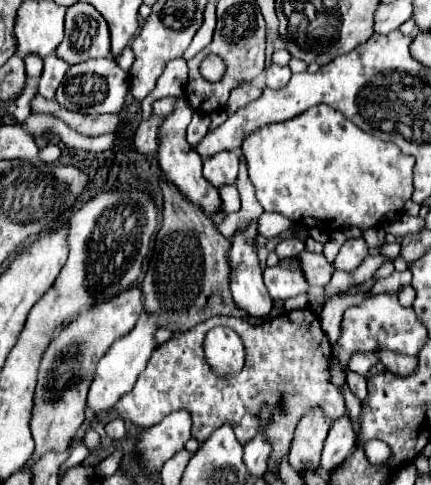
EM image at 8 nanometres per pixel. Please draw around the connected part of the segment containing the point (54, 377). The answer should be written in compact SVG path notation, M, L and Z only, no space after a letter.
M129 287L127 291L111 297L109 301L97 303L91 309L83 311L71 323L63 325L59 337L55 337L43 353L37 387L35 387L35 403L31 417L31 435L35 439L35 451L31 459L25 463L25 469L31 469L43 455L49 451L63 453L69 449L71 439L75 437L79 425L85 421L85 397L87 389L81 383L87 383L95 375L97 361L109 351L109 347L129 333L135 327L137 319L143 313L143 293L139 287Z

